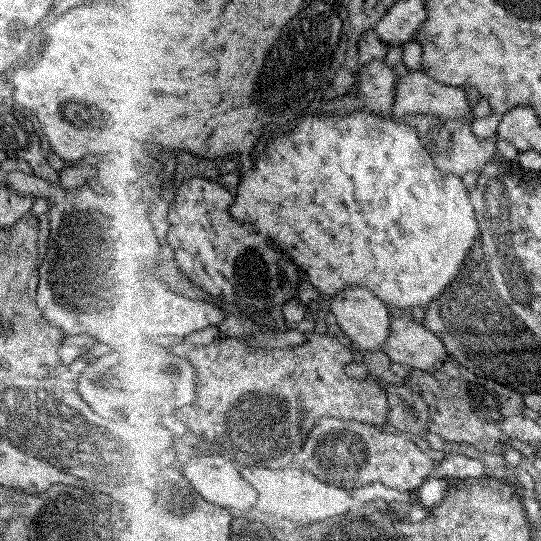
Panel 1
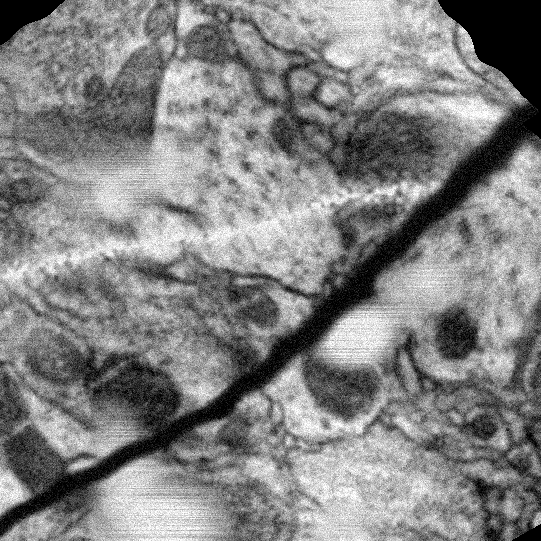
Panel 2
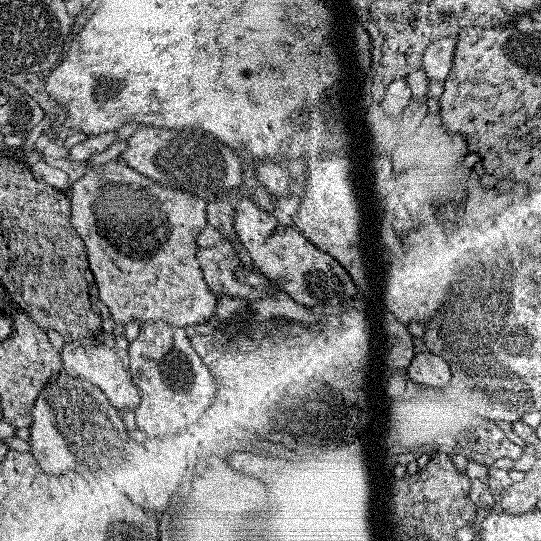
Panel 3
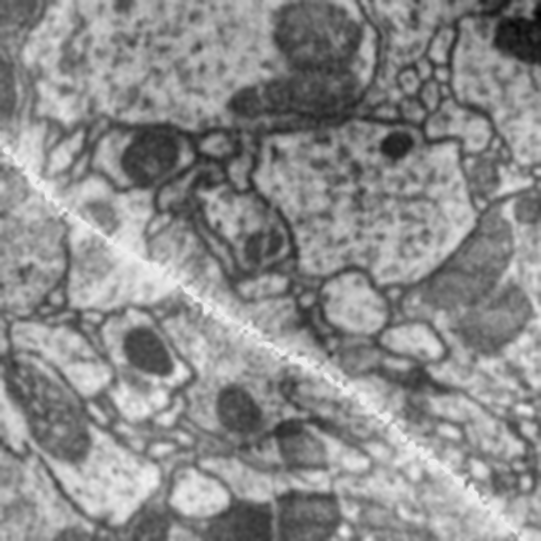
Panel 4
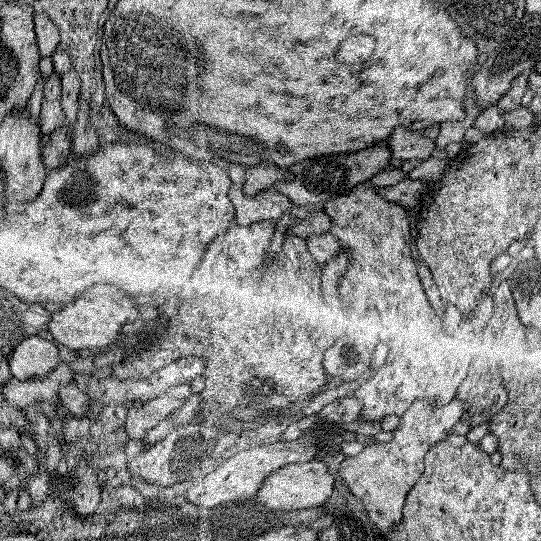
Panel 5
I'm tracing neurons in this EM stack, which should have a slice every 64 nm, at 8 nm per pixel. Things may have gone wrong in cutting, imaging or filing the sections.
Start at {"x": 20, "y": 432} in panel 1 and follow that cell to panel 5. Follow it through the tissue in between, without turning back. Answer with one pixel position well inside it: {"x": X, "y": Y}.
{"x": 377, "y": 479}

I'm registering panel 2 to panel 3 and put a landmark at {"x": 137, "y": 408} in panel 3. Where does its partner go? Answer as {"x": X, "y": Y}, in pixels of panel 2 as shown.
{"x": 202, "y": 452}

